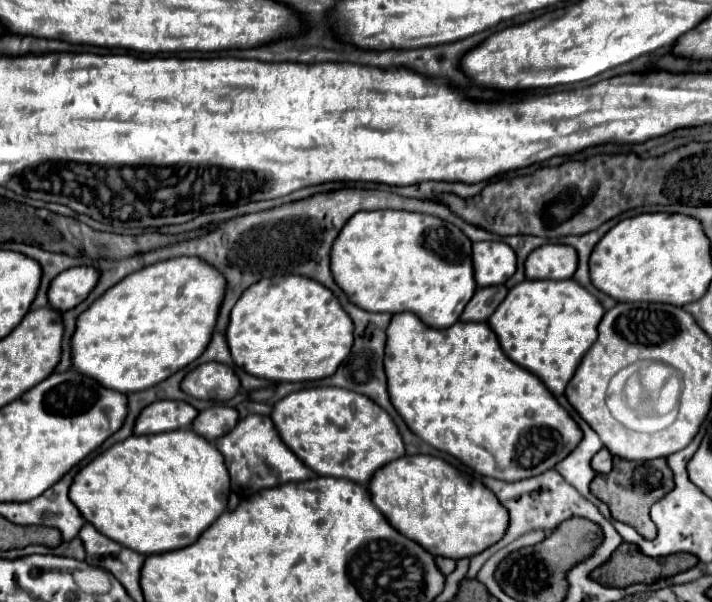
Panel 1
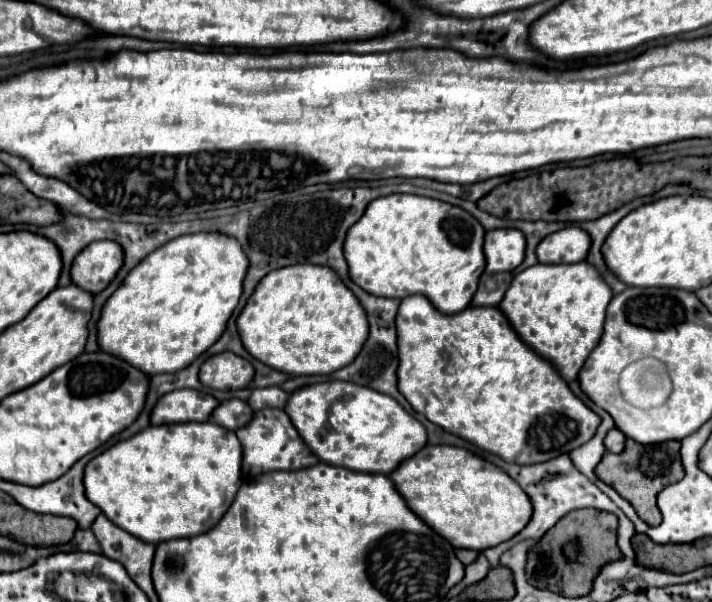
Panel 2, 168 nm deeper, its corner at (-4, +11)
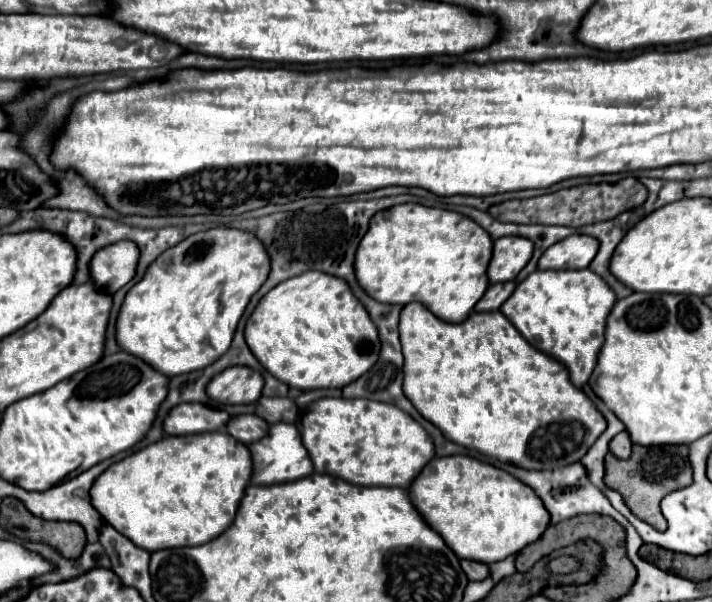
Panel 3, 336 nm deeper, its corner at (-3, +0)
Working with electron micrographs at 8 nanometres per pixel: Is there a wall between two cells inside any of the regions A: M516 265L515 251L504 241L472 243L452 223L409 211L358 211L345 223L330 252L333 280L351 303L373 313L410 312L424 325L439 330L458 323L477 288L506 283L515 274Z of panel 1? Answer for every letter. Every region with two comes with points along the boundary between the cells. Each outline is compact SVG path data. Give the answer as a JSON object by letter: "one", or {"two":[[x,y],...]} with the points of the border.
{"A":{"two":[[472,243],[471,266],[474,283],[477,287]]}}

